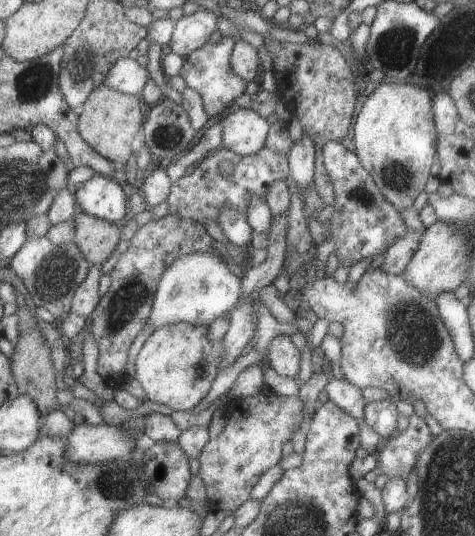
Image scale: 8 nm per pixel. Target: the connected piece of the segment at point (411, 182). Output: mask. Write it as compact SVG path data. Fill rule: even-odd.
M383 82L370 93L353 126L355 152L371 174L387 202L398 211L412 206L425 190L437 156L438 130L432 109L432 94L405 82Z

